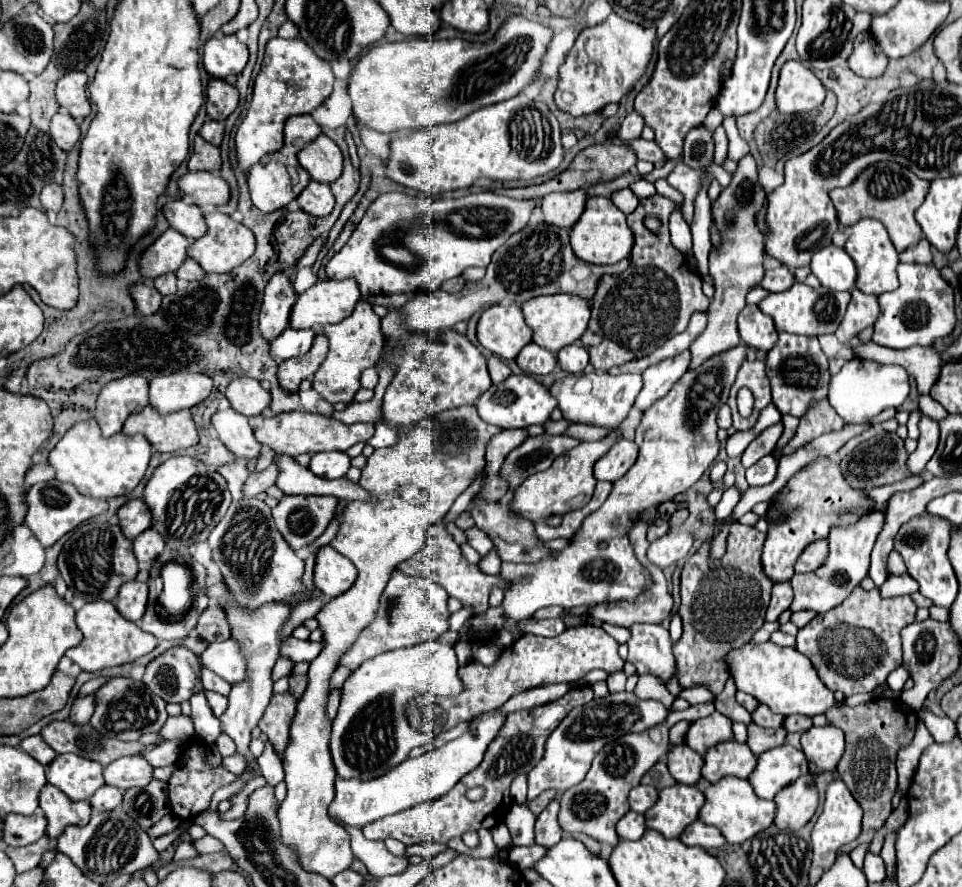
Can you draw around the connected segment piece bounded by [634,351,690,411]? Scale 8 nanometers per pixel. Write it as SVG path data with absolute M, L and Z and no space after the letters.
M684 351L678 357L664 359L656 365L650 365L642 373L644 387L642 387L634 407L640 411L646 411L654 401L658 401L662 395L666 395L672 389L672 385L686 373L688 363L690 363L690 355L688 355L688 351Z

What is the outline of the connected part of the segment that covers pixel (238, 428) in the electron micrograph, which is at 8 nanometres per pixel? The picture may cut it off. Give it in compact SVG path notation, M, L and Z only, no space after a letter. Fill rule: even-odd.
M232 407L228 409L218 409L212 415L212 427L218 433L218 439L234 453L234 457L252 461L260 455L262 445L256 441L252 427L248 425L248 417L242 413L234 411Z

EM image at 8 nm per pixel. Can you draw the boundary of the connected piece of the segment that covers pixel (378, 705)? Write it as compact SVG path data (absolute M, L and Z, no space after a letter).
M428 641L414 647L386 651L362 663L362 667L346 679L340 709L332 723L330 753L338 777L374 779L402 763L410 749L430 741L430 735L422 735L406 723L404 709L408 699L418 693L452 697L460 691L456 653L454 645L448 643Z

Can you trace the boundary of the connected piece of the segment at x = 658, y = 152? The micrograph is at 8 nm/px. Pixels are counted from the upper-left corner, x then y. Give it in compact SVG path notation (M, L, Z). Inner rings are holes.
M636 139L636 141L630 141L628 143L630 147L634 145L636 147L636 153L638 153L638 159L644 159L644 161L650 161L650 163L658 163L658 161L668 161L668 157L664 155L664 151L654 143L654 141L644 141L644 139Z

